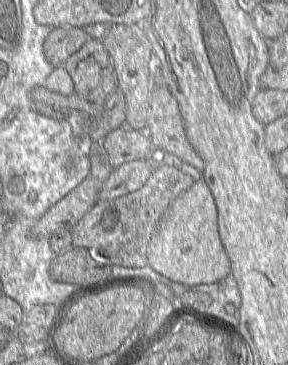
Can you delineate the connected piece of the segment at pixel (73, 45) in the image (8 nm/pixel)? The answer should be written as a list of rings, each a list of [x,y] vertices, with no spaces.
[[[53,27],[43,43],[44,56],[53,67],[63,66],[89,38],[82,27]]]

